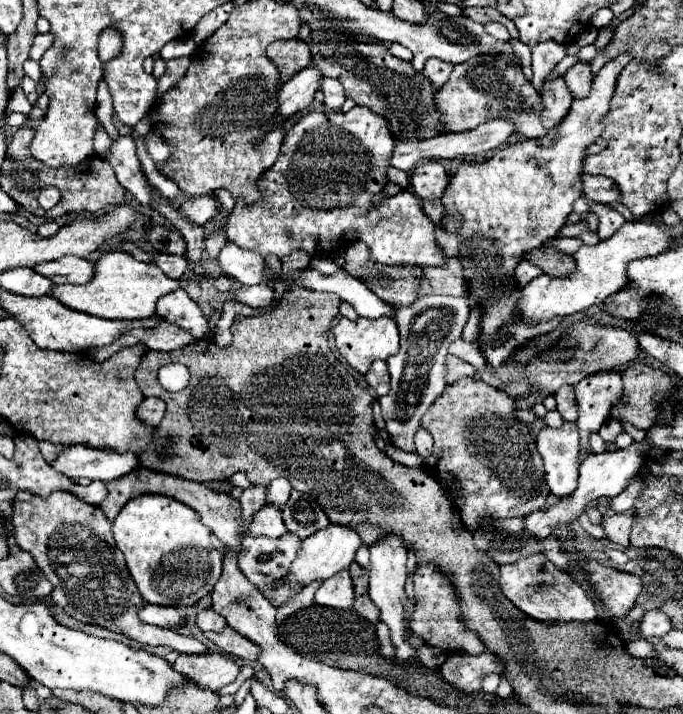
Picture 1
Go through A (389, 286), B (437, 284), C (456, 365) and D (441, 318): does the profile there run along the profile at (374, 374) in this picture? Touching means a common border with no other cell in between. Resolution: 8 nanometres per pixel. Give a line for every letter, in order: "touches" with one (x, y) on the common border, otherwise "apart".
A: apart
B: apart
C: apart
D: touches (389, 379)

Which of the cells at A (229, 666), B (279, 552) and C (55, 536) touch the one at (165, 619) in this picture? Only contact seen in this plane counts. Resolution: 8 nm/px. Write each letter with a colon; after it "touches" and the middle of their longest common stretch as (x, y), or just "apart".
A: apart
B: apart
C: touches (151, 623)

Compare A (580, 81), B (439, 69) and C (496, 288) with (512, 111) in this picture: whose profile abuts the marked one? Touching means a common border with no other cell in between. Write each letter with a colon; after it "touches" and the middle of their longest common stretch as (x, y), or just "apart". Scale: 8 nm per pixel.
A: apart
B: touches (449, 76)
C: touches (537, 137)

